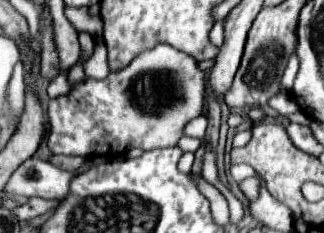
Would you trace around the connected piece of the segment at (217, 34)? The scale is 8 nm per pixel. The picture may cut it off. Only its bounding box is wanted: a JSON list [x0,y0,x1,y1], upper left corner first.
[209,19,224,47]

